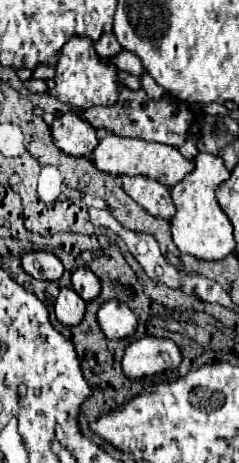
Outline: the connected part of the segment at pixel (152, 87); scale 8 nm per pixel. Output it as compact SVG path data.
M147 72L141 76L141 86L143 86L143 90L147 92L147 96L149 96L149 98L155 98L155 100L161 98L163 94L167 94Z

